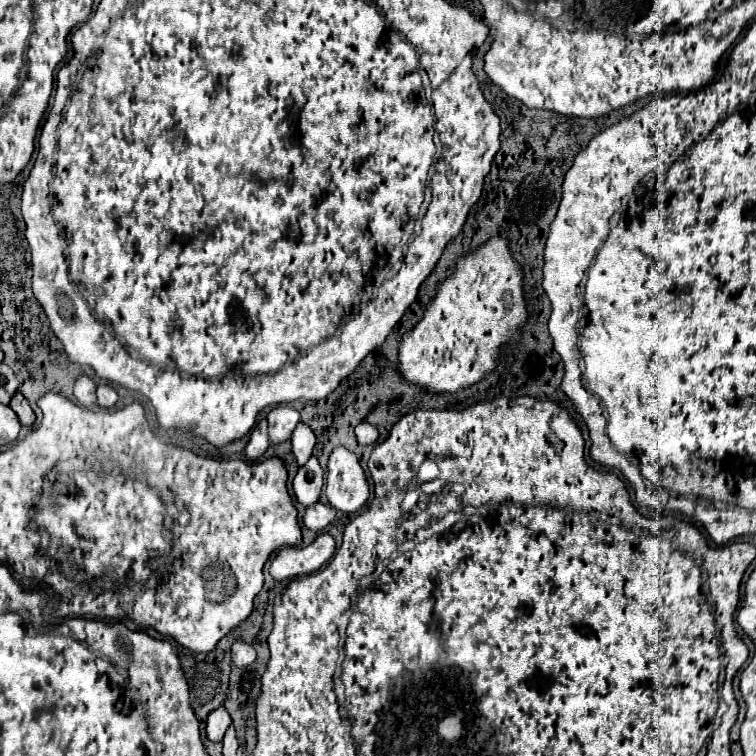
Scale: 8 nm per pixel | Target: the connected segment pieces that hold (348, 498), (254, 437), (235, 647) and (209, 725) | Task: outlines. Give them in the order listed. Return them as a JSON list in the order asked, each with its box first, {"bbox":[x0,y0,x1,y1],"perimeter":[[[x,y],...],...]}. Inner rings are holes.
[{"bbox":[326,448,368,512],"perimeter":[[[334,448],[328,460],[326,496],[332,508],[356,512],[368,500],[368,482],[358,458],[346,448]]]},{"bbox":[244,420,270,460],"perimeter":[[[260,420],[254,426],[252,434],[250,434],[250,440],[248,440],[246,448],[244,448],[244,454],[248,458],[256,460],[256,458],[260,458],[266,452],[268,446],[270,446],[270,440],[268,440],[268,432],[266,432],[266,420]]]},{"bbox":[232,640,256,668],"perimeter":[[[236,640],[232,644],[232,664],[238,666],[238,668],[248,668],[252,662],[256,660],[256,650],[242,642],[242,640]]]},{"bbox":[206,706,232,742],"perimeter":[[[224,706],[216,708],[206,718],[206,738],[210,742],[222,742],[222,738],[226,734],[226,730],[230,728],[230,724],[232,724],[232,720],[230,720],[230,714],[226,712],[226,708]]]}]

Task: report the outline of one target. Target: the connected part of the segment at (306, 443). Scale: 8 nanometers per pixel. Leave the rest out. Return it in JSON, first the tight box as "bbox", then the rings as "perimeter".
{"bbox":[292,422,316,466],"perimeter":[[[300,422],[296,426],[296,430],[292,432],[292,452],[294,452],[294,456],[296,456],[296,460],[298,460],[300,466],[304,466],[304,462],[312,456],[314,444],[316,444],[314,432],[310,430],[310,426],[306,426],[306,424]]]}

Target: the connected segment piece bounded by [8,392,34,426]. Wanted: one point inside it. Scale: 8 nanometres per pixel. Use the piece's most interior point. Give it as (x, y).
(18, 403)

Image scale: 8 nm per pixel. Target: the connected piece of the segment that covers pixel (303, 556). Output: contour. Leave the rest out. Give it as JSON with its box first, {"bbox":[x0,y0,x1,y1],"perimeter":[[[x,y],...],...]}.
{"bbox":[270,532,336,580],"perimeter":[[[322,532],[316,536],[316,540],[310,546],[292,546],[292,548],[280,548],[280,552],[274,556],[270,564],[270,574],[274,580],[286,580],[296,578],[302,574],[312,574],[320,570],[324,562],[336,552],[336,542],[328,532]]]}

